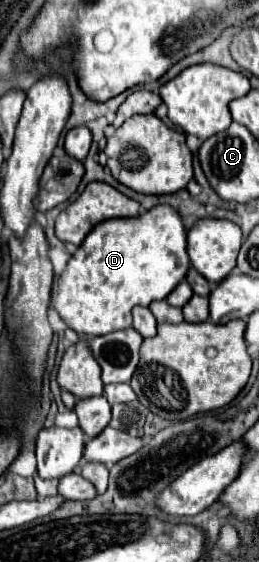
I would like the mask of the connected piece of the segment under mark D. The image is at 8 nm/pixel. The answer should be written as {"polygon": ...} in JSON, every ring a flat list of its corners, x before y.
{"polygon":[[170,205,152,207,138,217,108,219,98,223,70,257,66,269,58,277,58,291,52,299,52,307,78,335,98,337,112,331,122,331,132,327,130,311,134,305,148,307,156,299,166,299,166,295,186,277,188,267,190,259,186,253,186,231,180,215]]}

